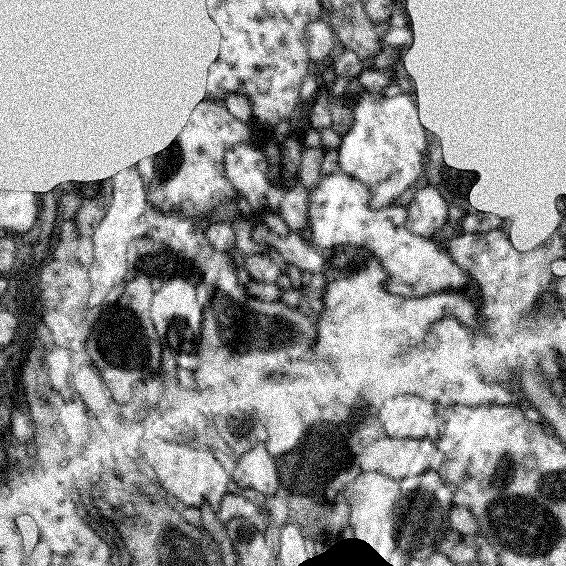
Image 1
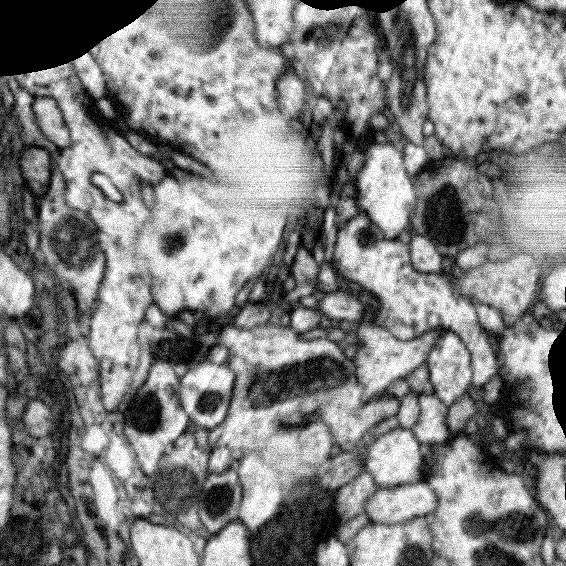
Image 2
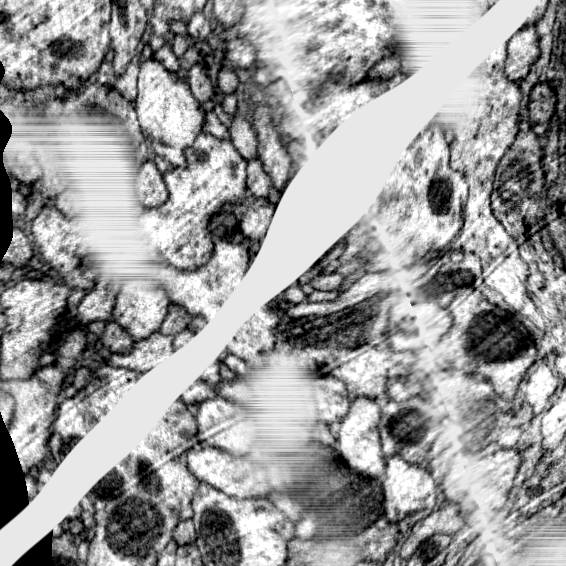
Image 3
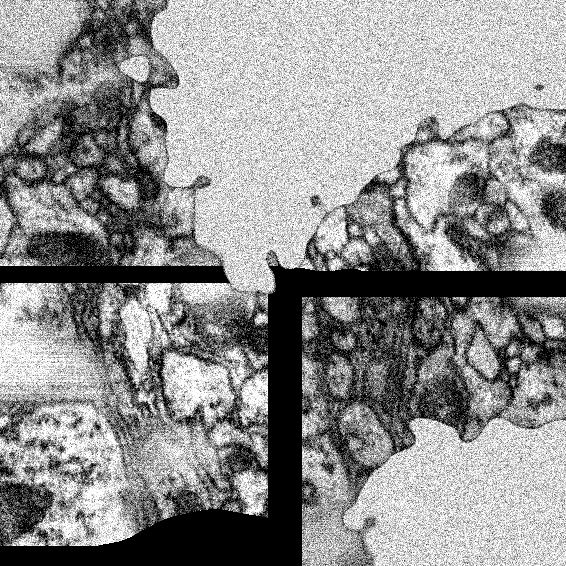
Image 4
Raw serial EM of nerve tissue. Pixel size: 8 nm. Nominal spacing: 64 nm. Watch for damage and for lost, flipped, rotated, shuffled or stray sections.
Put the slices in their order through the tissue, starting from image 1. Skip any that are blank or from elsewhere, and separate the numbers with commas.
1, 3, 2, 4

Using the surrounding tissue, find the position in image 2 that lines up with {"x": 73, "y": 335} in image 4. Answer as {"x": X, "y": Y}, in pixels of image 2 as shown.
{"x": 50, "y": 497}

